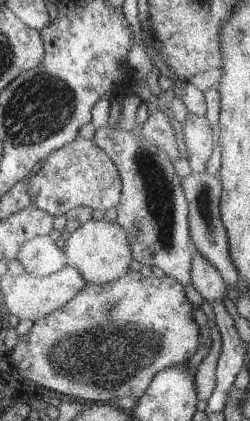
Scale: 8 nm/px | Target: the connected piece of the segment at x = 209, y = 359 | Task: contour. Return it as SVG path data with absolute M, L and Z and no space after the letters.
M204 299L200 308L203 309L207 316L207 322L211 333L210 336L213 342L211 342L209 354L205 356L196 369L195 384L199 400L207 400L213 394L216 387L216 368L218 365L218 358L222 351L222 336L216 324L214 307Z

